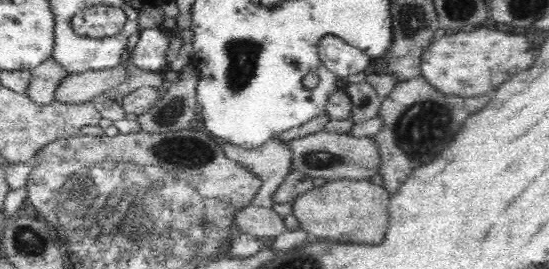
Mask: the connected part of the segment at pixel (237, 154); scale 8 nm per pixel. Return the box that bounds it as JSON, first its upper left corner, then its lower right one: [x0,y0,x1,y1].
[223,137,293,208]

